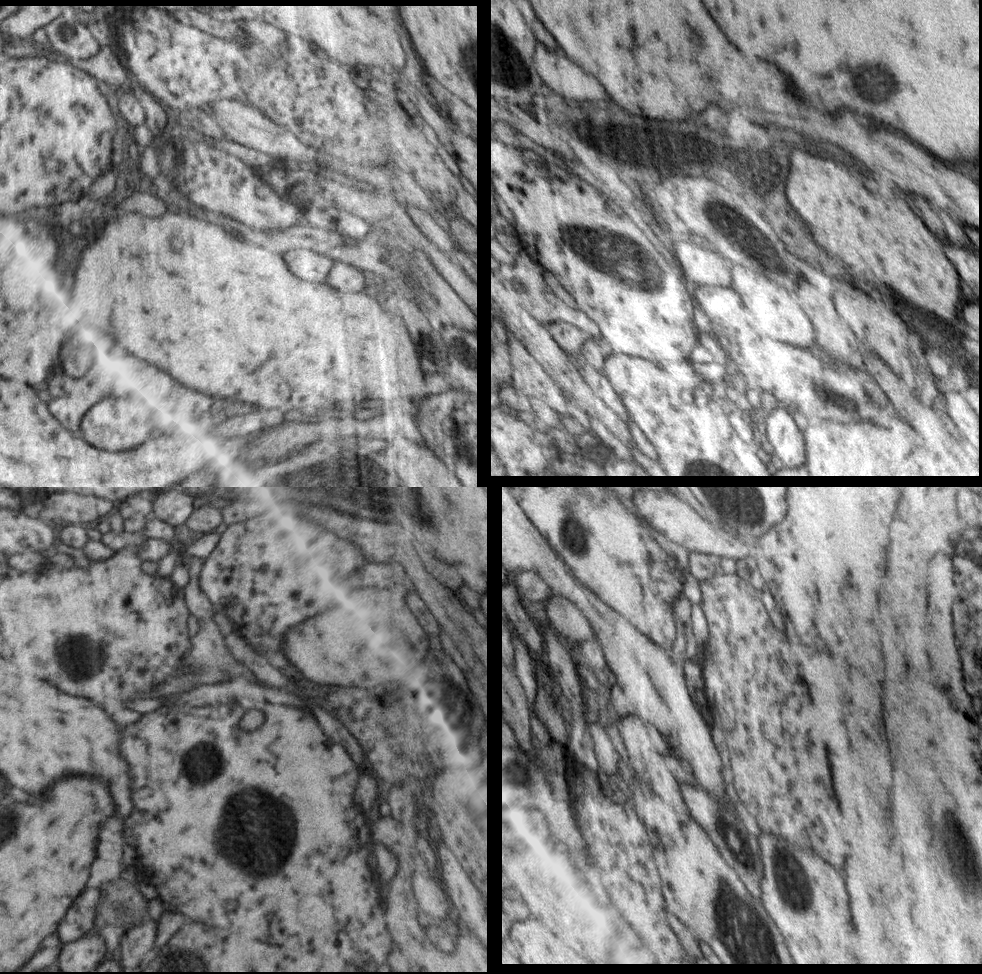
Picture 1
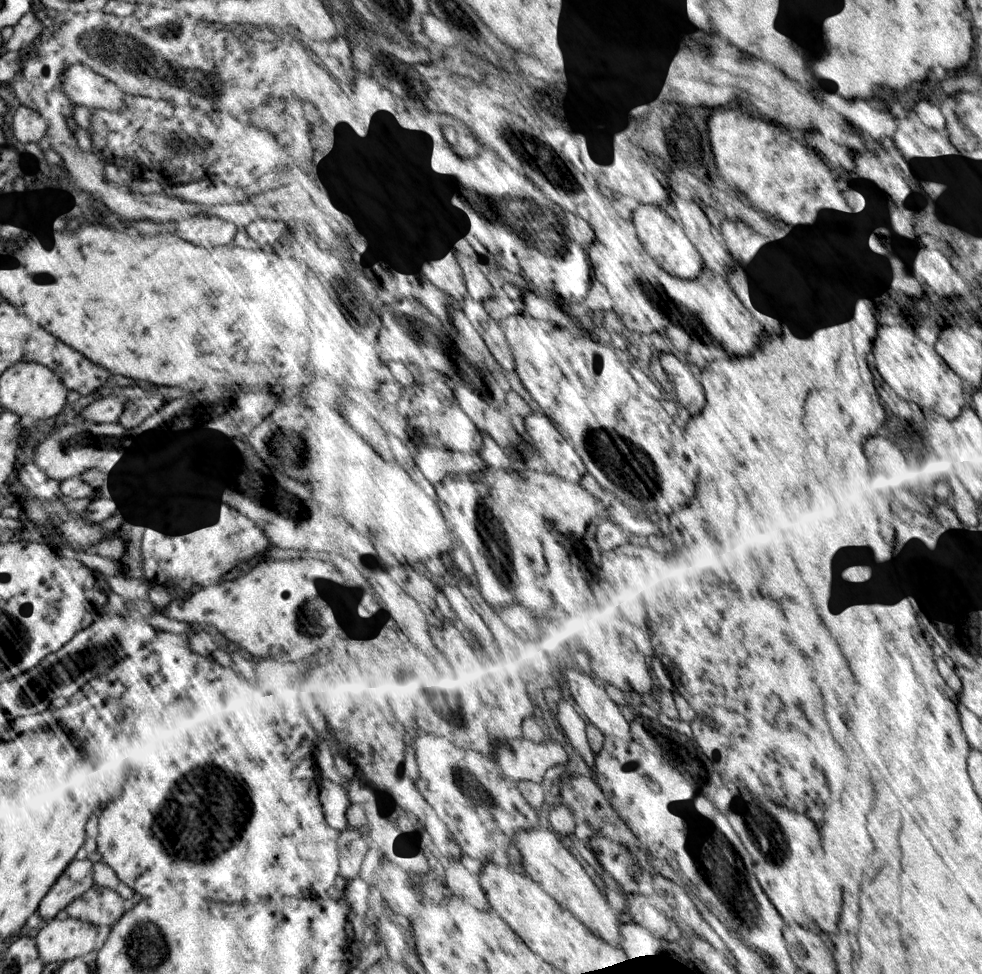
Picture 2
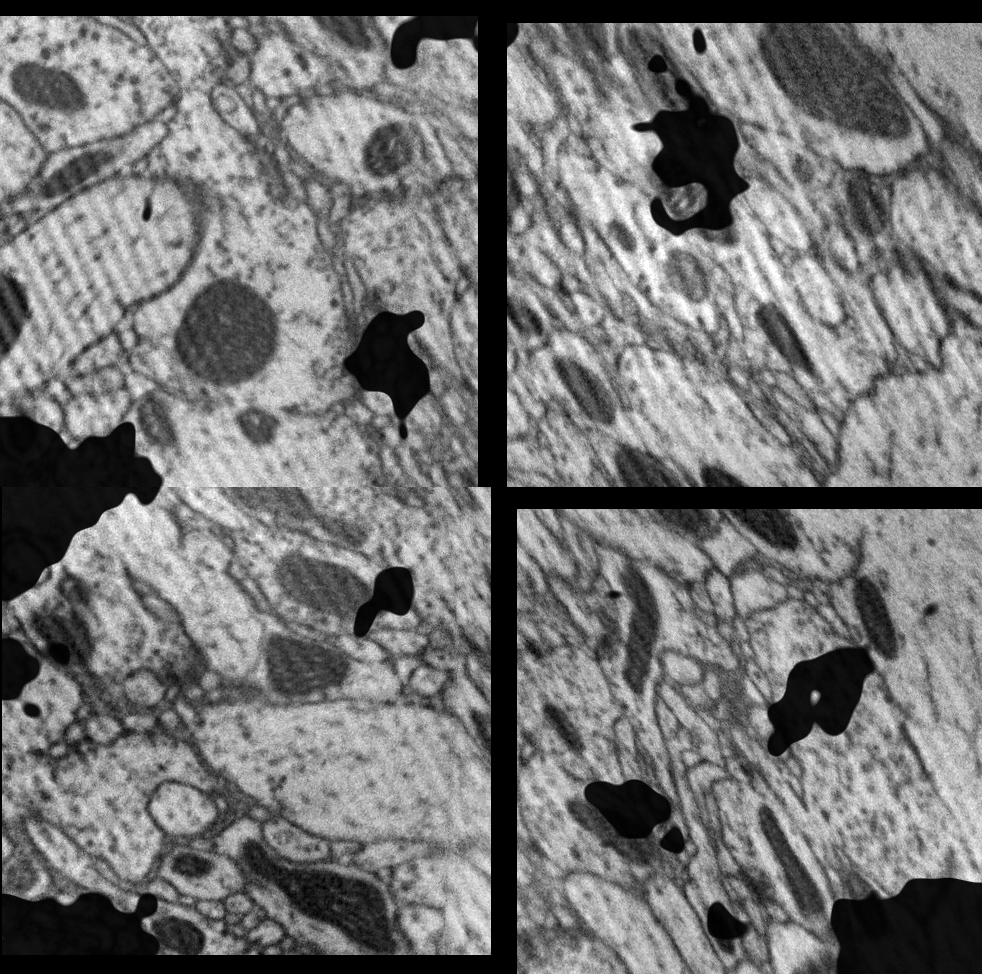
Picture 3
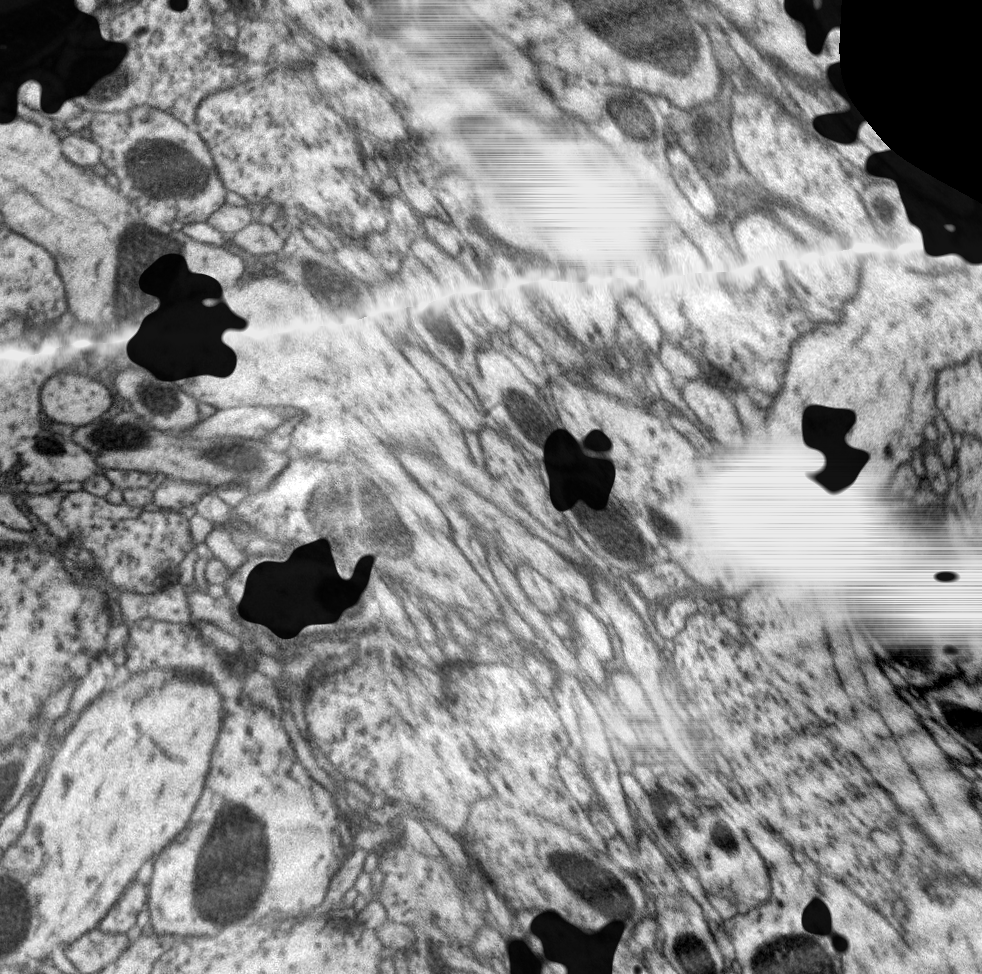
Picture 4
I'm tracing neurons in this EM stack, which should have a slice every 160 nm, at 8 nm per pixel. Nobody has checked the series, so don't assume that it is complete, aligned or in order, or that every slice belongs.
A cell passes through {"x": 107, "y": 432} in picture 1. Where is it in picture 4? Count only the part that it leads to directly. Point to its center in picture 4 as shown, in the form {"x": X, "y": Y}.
{"x": 75, "y": 400}

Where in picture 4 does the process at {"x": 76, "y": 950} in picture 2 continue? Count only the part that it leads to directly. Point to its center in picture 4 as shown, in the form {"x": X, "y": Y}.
{"x": 135, "y": 964}

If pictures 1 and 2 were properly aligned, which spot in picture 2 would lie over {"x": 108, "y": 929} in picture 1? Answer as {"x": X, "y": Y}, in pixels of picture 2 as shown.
{"x": 79, "y": 920}

